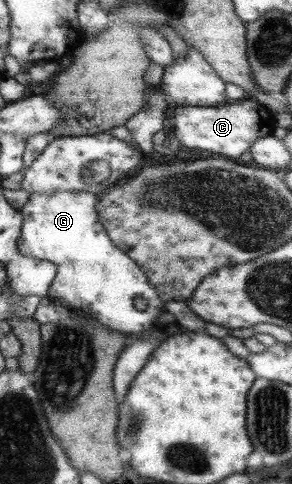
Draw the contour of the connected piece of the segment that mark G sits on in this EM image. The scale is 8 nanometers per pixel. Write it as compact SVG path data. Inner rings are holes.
M55 191L52 195L40 195L40 193L31 193L27 202L19 209L21 213L21 218L23 223L21 224L20 229L20 241L17 242L17 248L19 248L19 254L23 256L31 256L34 258L39 258L45 261L50 262L53 266L56 267L56 274L54 279L50 284L48 289L49 295L48 299L59 299L65 301L68 307L70 308L70 314L79 313L80 315L91 316L99 324L103 324L108 330L119 331L120 334L148 334L152 332L159 332L159 326L156 322L159 316L163 316L163 312L166 312L165 307L163 307L163 301L159 299L156 291L151 287L147 281L147 276L144 274L142 269L137 269L136 263L133 263L127 255L123 255L115 245L111 245L111 240L107 235L106 231L103 229L101 223L99 223L97 211L95 211L97 197L89 192L79 191L79 192L67 192L67 191ZM135 299L143 299L145 303L145 309L139 311L133 306L133 301Z

